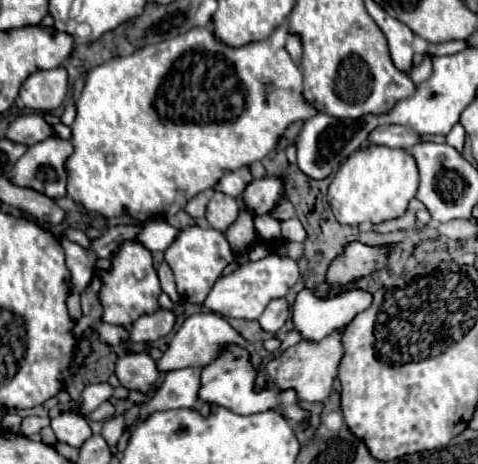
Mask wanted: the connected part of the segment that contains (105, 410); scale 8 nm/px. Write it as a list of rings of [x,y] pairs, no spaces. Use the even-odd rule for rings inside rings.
[[[104,401],[96,411],[90,413],[90,419],[92,419],[92,421],[106,421],[106,419],[110,419],[110,417],[114,417],[114,415],[116,415],[114,405],[112,405],[110,401]]]

